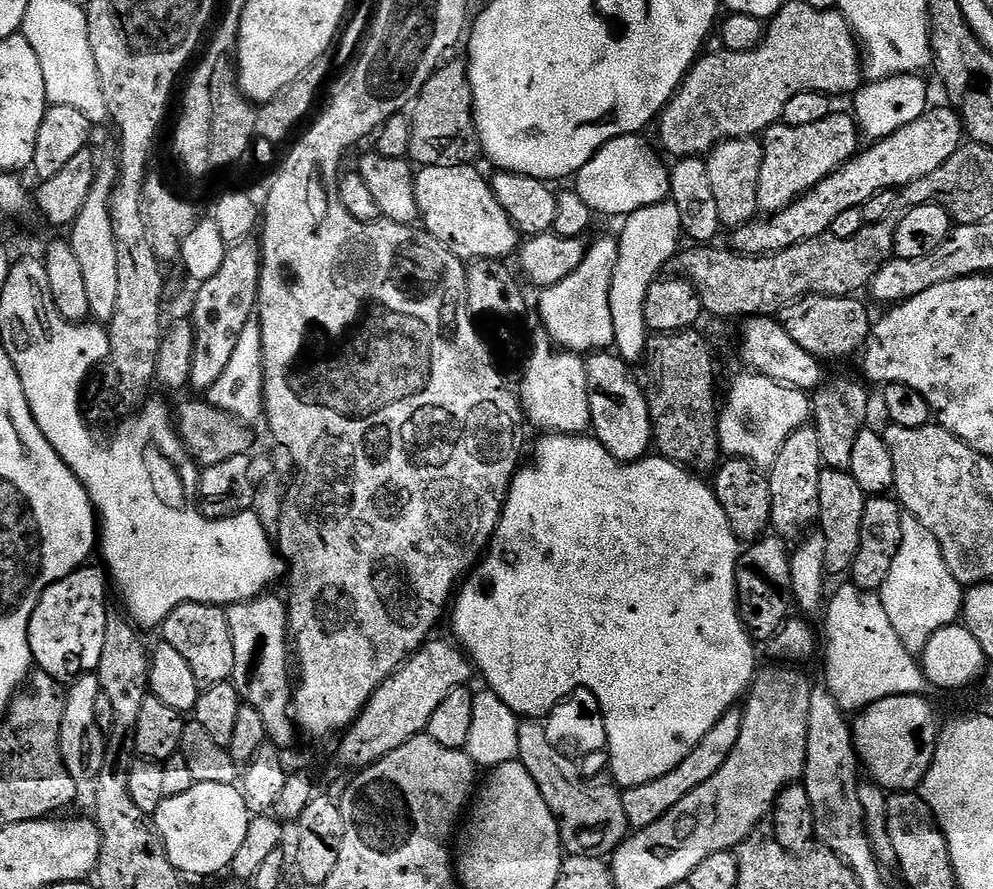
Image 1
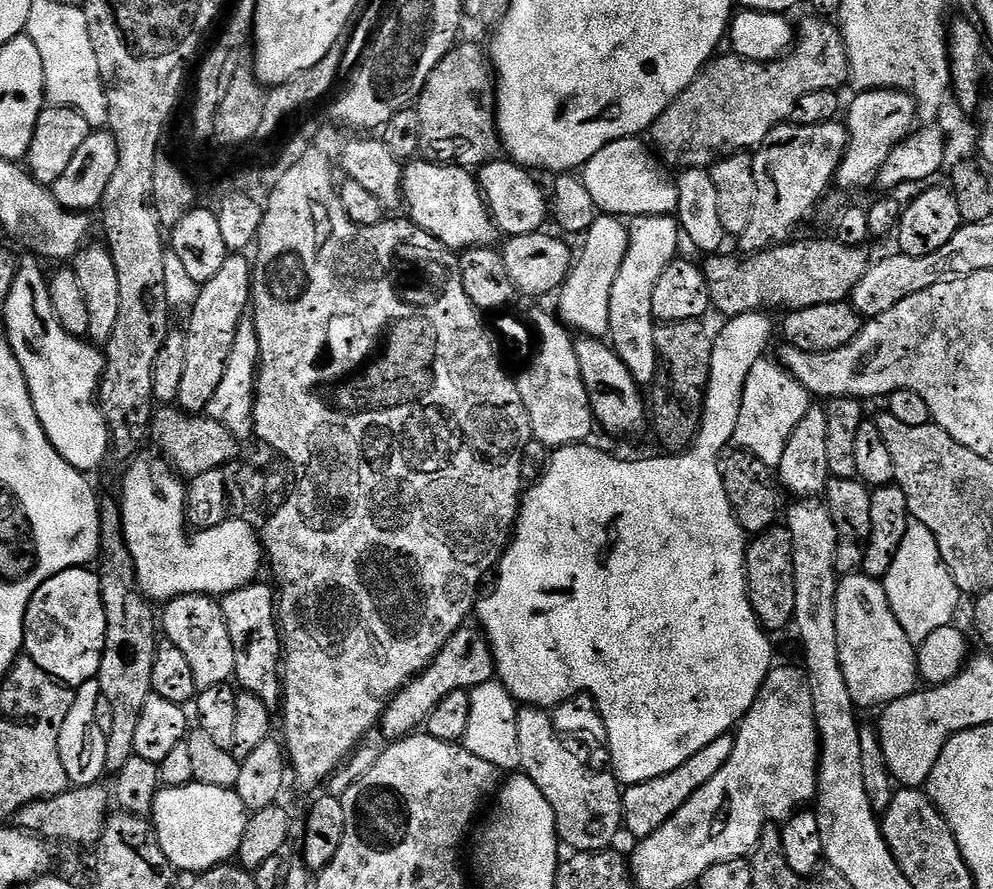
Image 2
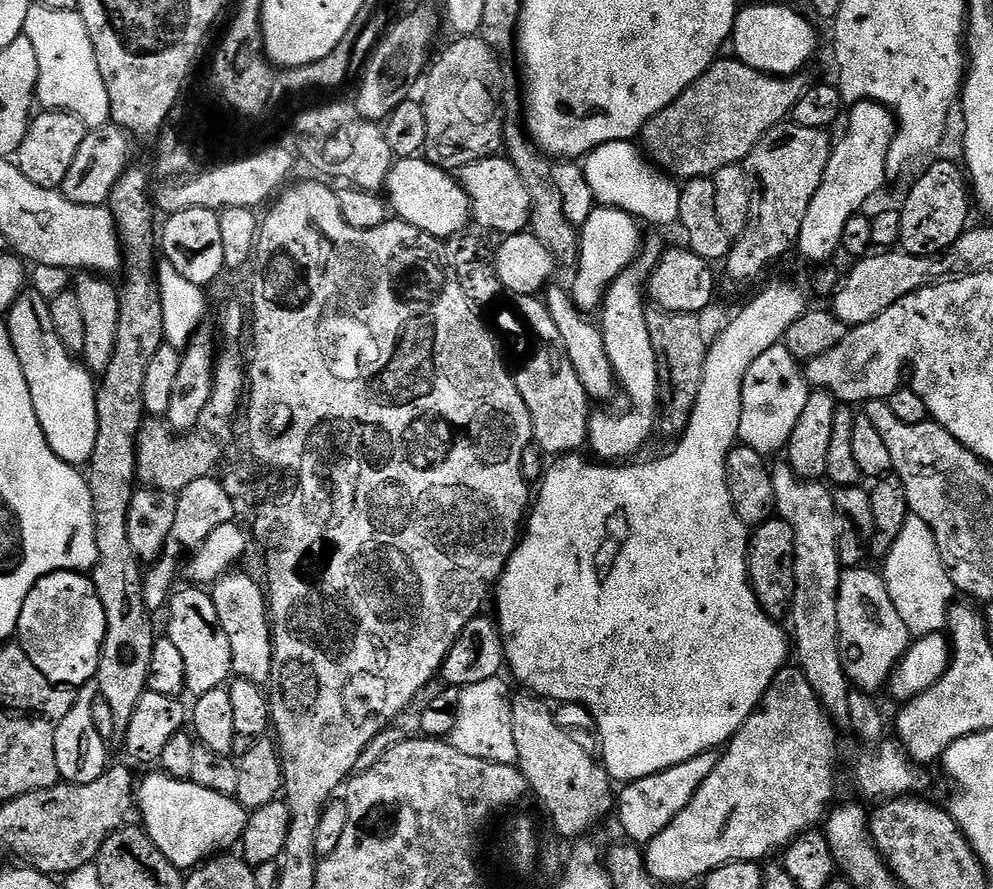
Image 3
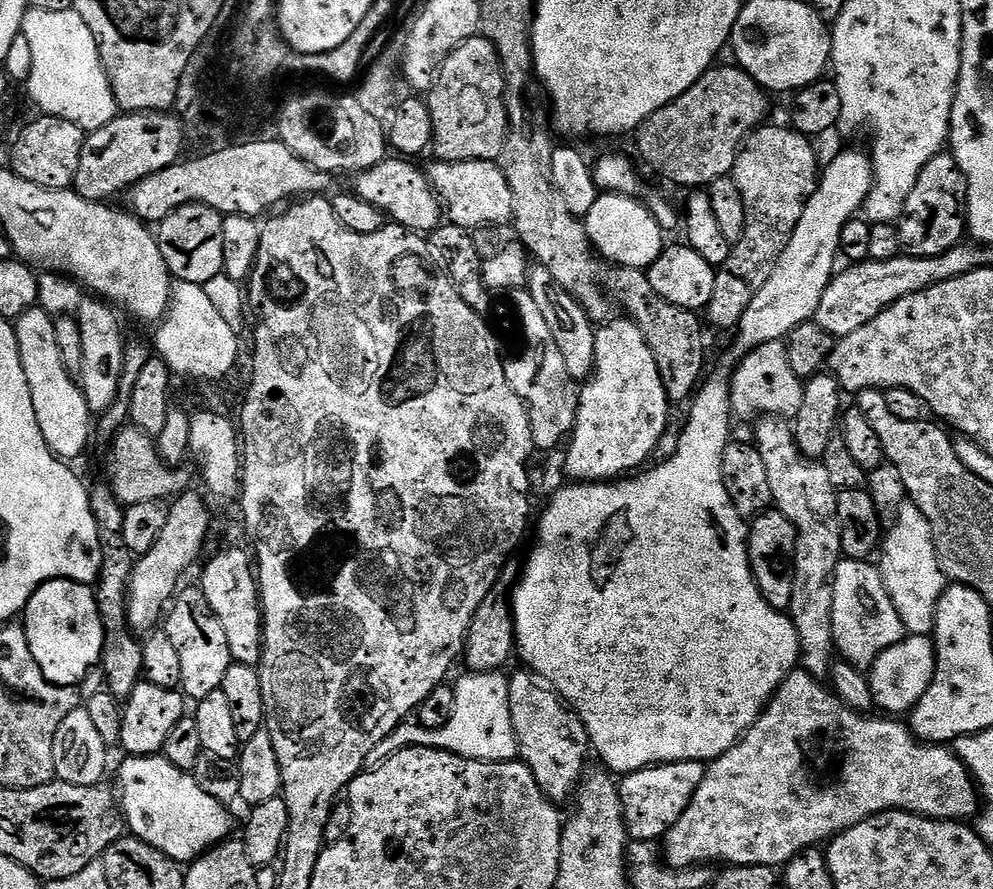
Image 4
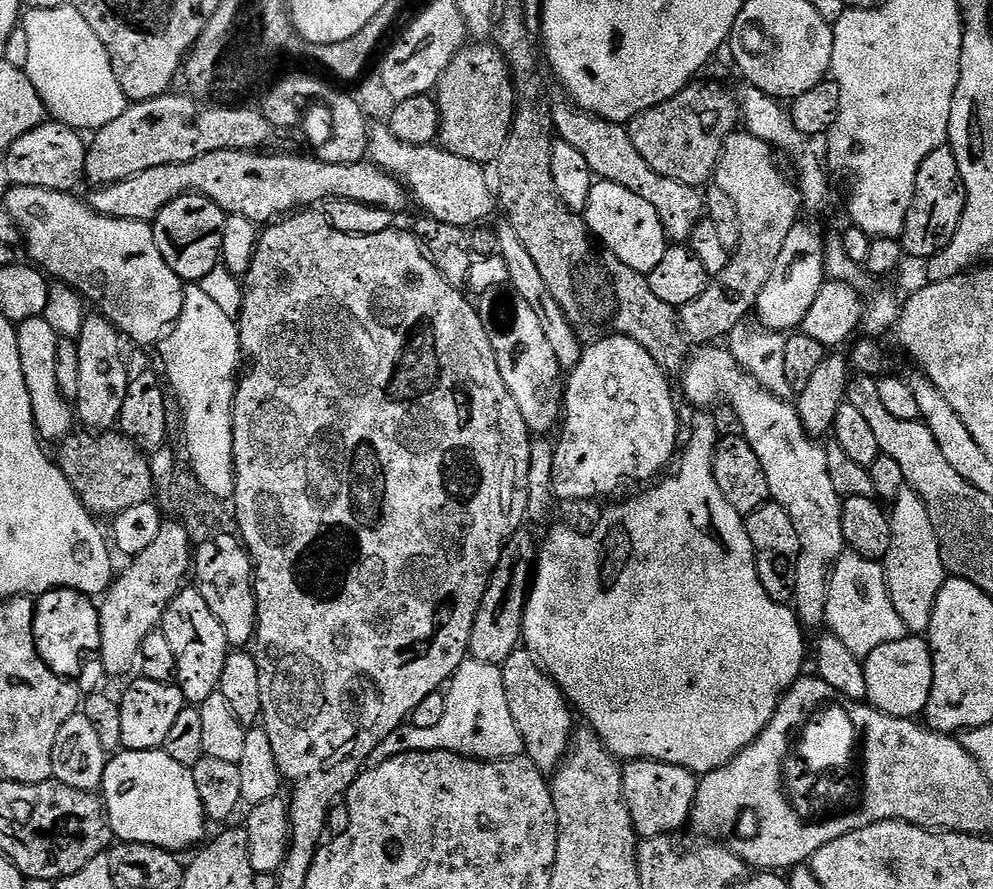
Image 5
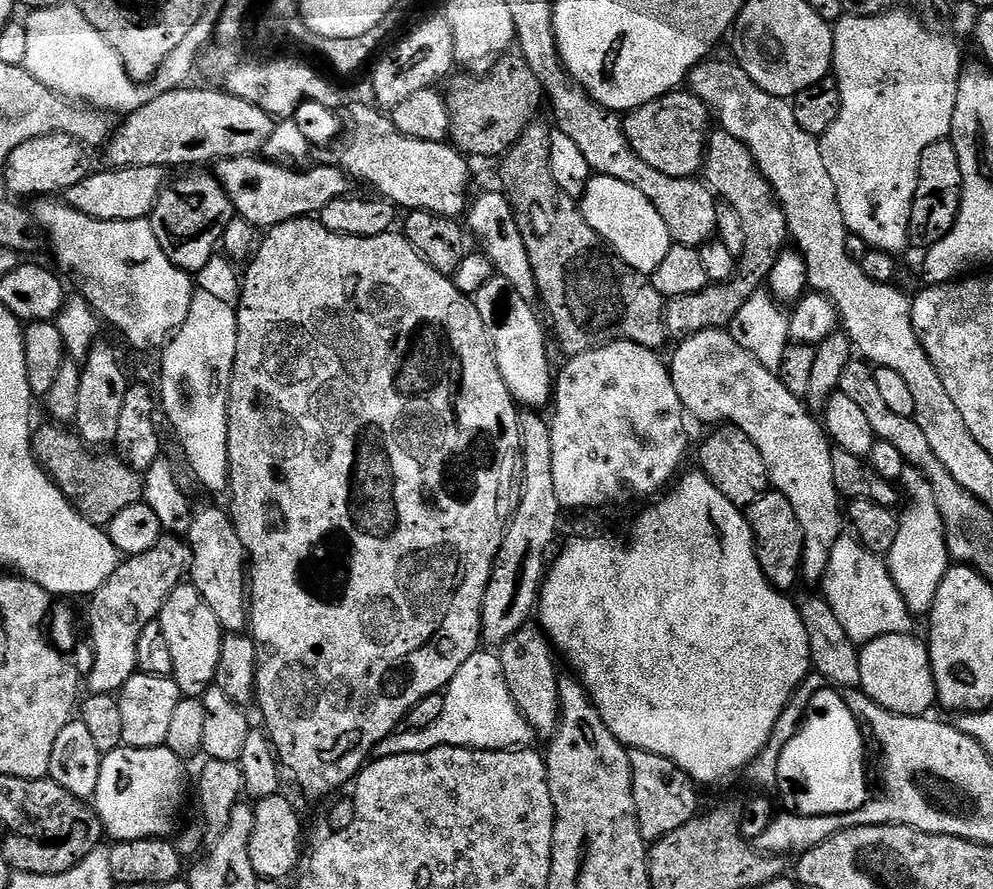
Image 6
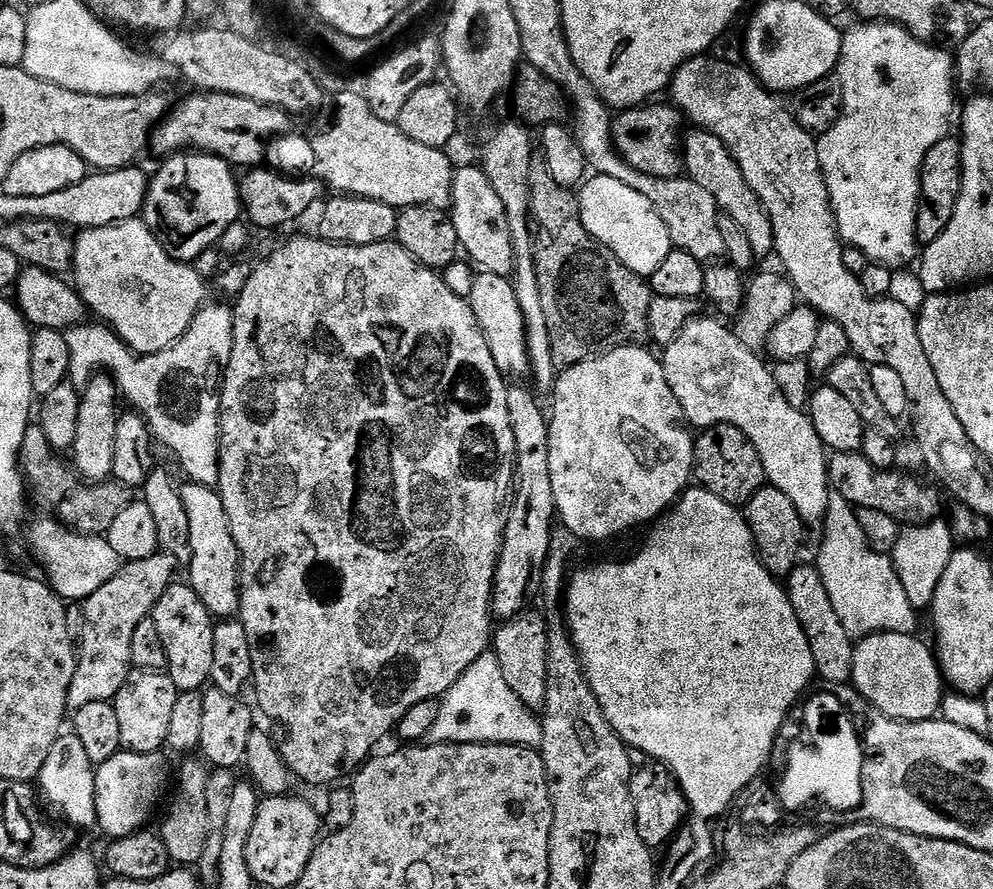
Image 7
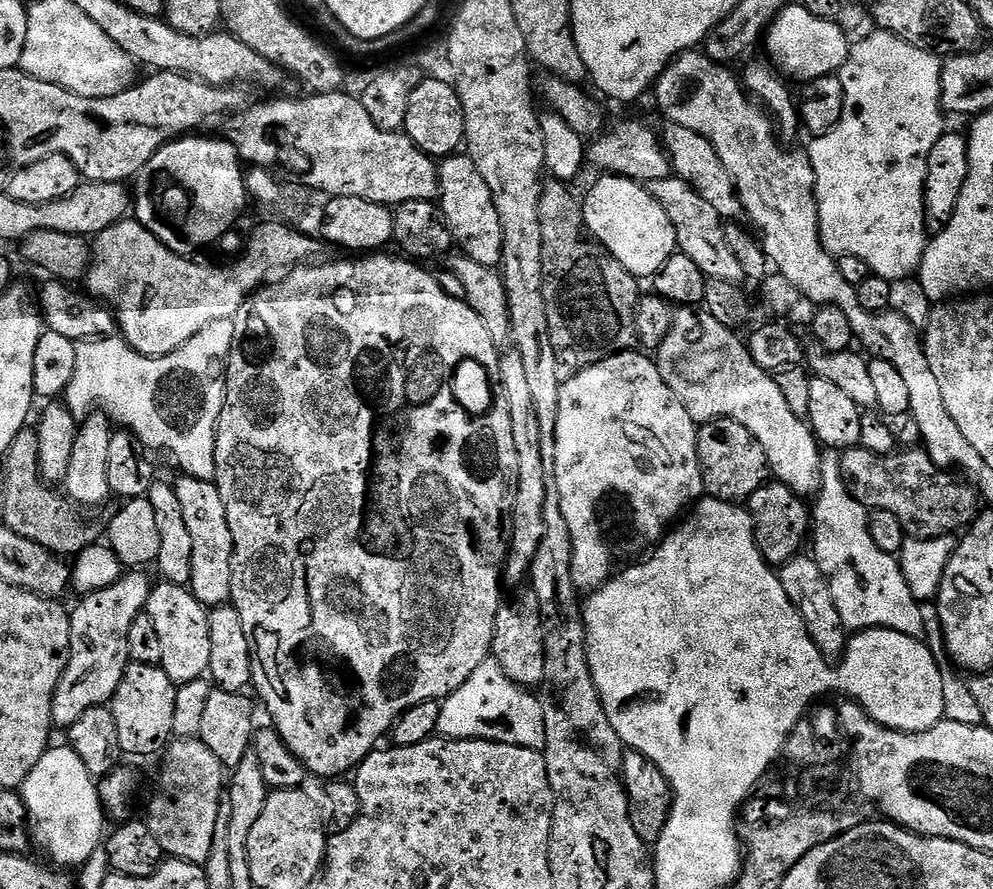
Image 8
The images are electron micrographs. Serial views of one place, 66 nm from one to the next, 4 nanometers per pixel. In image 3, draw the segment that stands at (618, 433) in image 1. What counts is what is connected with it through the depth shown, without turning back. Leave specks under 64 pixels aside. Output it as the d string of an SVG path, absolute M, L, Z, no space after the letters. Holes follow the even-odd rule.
M556 287L547 289L546 314L554 318L554 326L558 326L560 343L564 345L566 354L570 358L570 366L574 366L578 374L578 382L582 382L589 401L612 400L616 395L619 397L622 389L614 374L614 366L610 366L610 358L606 354L606 342L599 327L593 321L592 324L588 321L591 319L581 312L580 307L573 302L571 295L565 289L563 292L562 289Z

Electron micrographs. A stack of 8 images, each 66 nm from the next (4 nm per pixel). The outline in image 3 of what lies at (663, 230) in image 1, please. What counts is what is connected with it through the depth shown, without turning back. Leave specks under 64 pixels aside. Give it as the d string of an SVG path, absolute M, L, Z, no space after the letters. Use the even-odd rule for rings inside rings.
M656 236L647 237L642 251L604 294L604 303L599 309L598 327L606 342L606 354L610 358L610 366L614 366L614 374L622 389L632 403L632 412L625 416L607 416L600 412L588 421L589 449L597 452L604 462L624 462L632 456L652 436L652 427L658 424L658 405L660 402L660 379L658 378L658 362L654 354L654 346L650 342L648 329L649 309L646 304L646 285L649 276L660 261L662 247Z

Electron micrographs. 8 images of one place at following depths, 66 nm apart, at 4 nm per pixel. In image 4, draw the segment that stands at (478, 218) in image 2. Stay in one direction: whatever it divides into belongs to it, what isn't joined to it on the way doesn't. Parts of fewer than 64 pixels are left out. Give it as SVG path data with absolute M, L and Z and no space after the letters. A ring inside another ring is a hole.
M387 158L376 167L359 173L355 177L354 195L362 198L362 202L370 202L378 210L382 210L391 223L400 224L412 232L429 234L442 220L442 205L436 191L422 167L415 168L408 158Z

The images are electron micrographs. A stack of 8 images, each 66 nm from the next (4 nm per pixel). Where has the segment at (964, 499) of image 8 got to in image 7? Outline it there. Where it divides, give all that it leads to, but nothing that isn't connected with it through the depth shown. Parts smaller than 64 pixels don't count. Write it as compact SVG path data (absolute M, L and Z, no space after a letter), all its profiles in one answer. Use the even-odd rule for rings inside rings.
M832 452L828 457L828 483L831 491L846 498L853 508L882 510L882 514L890 514L890 518L904 526L929 524L941 515L939 487L936 489L928 484L915 484L907 480L900 470L874 466L874 462L860 452Z

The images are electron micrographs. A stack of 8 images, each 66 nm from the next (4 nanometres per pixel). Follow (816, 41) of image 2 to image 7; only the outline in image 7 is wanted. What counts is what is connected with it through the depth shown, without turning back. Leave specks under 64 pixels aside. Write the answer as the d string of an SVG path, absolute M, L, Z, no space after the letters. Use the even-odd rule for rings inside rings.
M648 102L643 106L625 108L612 121L612 145L631 168L651 176L672 176L672 151L682 144L680 120L682 113L671 103Z

